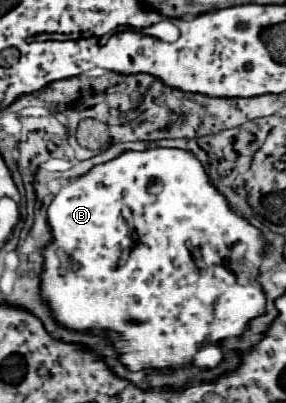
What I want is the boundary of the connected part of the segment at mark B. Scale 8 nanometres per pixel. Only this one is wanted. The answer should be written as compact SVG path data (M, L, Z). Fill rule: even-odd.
M155 147L155 149L145 149L145 151L123 151L119 157L95 165L89 173L69 179L63 183L61 191L53 197L53 201L47 207L47 225L51 229L51 241L41 249L43 255L43 271L41 271L41 285L39 285L39 295L41 299L49 305L51 315L59 321L61 327L73 329L73 331L87 331L87 333L97 333L103 335L107 341L111 341L113 349L119 353L119 361L129 369L129 371L141 371L141 369L181 369L187 365L193 365L193 355L207 343L207 345L219 345L221 339L225 337L239 337L247 331L249 321L265 315L265 291L261 283L257 281L261 263L265 261L265 247L267 239L257 229L251 225L245 217L241 217L227 201L227 197L209 181L209 175L205 173L201 161L185 149L175 149L175 147ZM121 205L129 205L133 211L133 219L139 219L139 229L135 231L139 239L139 247L131 249L131 237L127 233L127 223L121 215Z

